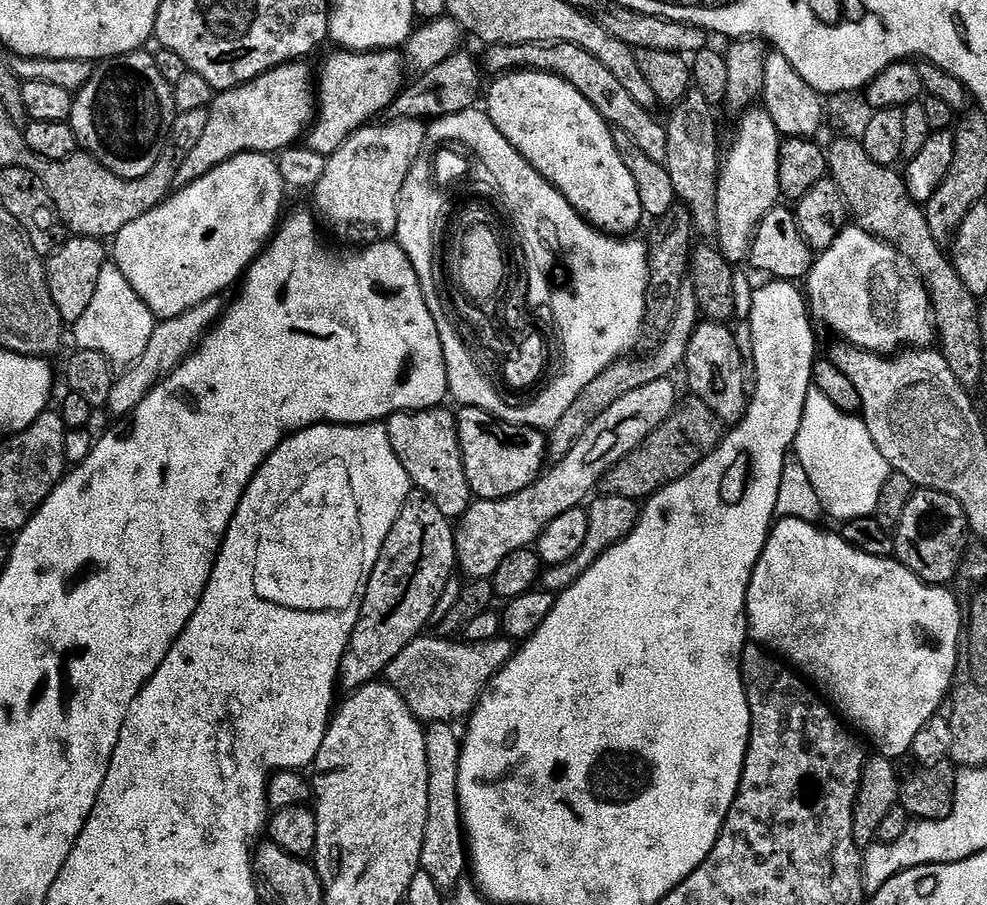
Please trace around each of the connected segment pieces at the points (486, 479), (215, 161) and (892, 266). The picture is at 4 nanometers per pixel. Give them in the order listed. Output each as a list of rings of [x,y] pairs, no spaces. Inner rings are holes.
[[[461,407],[456,417],[456,429],[460,435],[464,473],[469,486],[472,487],[472,495],[475,499],[497,500],[513,496],[526,490],[526,486],[533,484],[542,475],[542,469],[545,467],[546,436],[538,428],[524,424],[511,424],[507,420],[492,416],[489,412],[483,412],[481,408]]]
[[[307,63],[280,64],[263,72],[260,79],[252,81],[250,86],[219,93],[210,105],[208,121],[205,122],[204,133],[196,144],[196,153],[189,158],[185,168],[176,172],[175,187],[186,187],[204,175],[207,168],[217,168],[221,160],[240,156],[243,152],[276,154],[289,147],[297,139],[296,132],[303,133],[314,116],[313,105],[312,108],[308,105],[308,83],[311,80],[313,83],[314,72],[304,64]]]
[[[859,227],[841,228],[840,235],[831,246],[813,259],[812,268],[806,277],[806,299],[811,315],[817,321],[828,319],[844,335],[845,341],[881,354],[892,354],[905,346],[931,345],[937,330],[929,289],[919,279],[904,284],[908,272],[900,265],[901,253],[887,239],[873,234],[867,227]]]

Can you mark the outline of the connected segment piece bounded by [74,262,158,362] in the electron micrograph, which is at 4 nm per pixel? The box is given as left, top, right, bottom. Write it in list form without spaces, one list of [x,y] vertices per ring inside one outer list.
[[[105,262],[102,274],[98,274],[98,286],[94,289],[94,298],[74,326],[75,347],[103,352],[105,356],[119,362],[127,358],[128,352],[135,353],[137,349],[144,348],[146,342],[150,342],[150,334],[154,334],[157,323],[157,317],[153,316],[146,302],[142,302],[134,286],[126,282],[122,270],[118,270],[115,262]]]

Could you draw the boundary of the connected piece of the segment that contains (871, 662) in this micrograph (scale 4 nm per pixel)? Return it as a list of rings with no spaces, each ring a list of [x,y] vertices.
[[[785,516],[773,523],[772,531],[768,534],[768,541],[758,558],[752,581],[748,587],[748,630],[751,639],[761,646],[775,650],[785,661],[791,662],[797,669],[804,668],[800,669],[803,675],[815,681],[830,697],[831,703],[865,737],[868,735],[876,743],[875,751],[879,755],[889,758],[904,755],[907,757],[912,751],[914,738],[918,738],[918,730],[922,730],[922,726],[926,726],[926,722],[930,722],[930,718],[941,711],[940,703],[947,698],[948,691],[952,688],[952,679],[956,676],[956,655],[959,652],[961,655],[962,652],[961,601],[953,589],[953,593],[951,592],[951,587],[923,580],[917,572],[912,572],[905,564],[900,563],[899,559],[865,550],[853,543],[851,539],[843,540],[838,533],[827,532],[826,529],[819,528],[820,526],[819,523],[800,520],[794,516]]]

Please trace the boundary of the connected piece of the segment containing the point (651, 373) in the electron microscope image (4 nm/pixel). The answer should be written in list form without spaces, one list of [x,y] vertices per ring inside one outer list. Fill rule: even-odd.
[[[690,288],[682,290],[679,294],[678,308],[675,311],[670,330],[659,341],[660,352],[646,357],[645,360],[632,361],[632,358],[621,358],[608,369],[603,370],[602,374],[590,383],[590,386],[586,386],[570,410],[562,415],[556,428],[551,429],[551,455],[553,452],[553,457],[565,456],[576,445],[576,440],[582,438],[585,430],[592,425],[594,418],[598,418],[598,414],[602,414],[602,410],[610,410],[610,406],[614,406],[614,402],[618,402],[618,398],[622,398],[622,394],[630,394],[630,390],[638,390],[638,386],[646,386],[646,382],[651,380],[662,380],[673,375],[672,372],[687,361],[690,338],[701,320],[702,309],[695,291]]]

